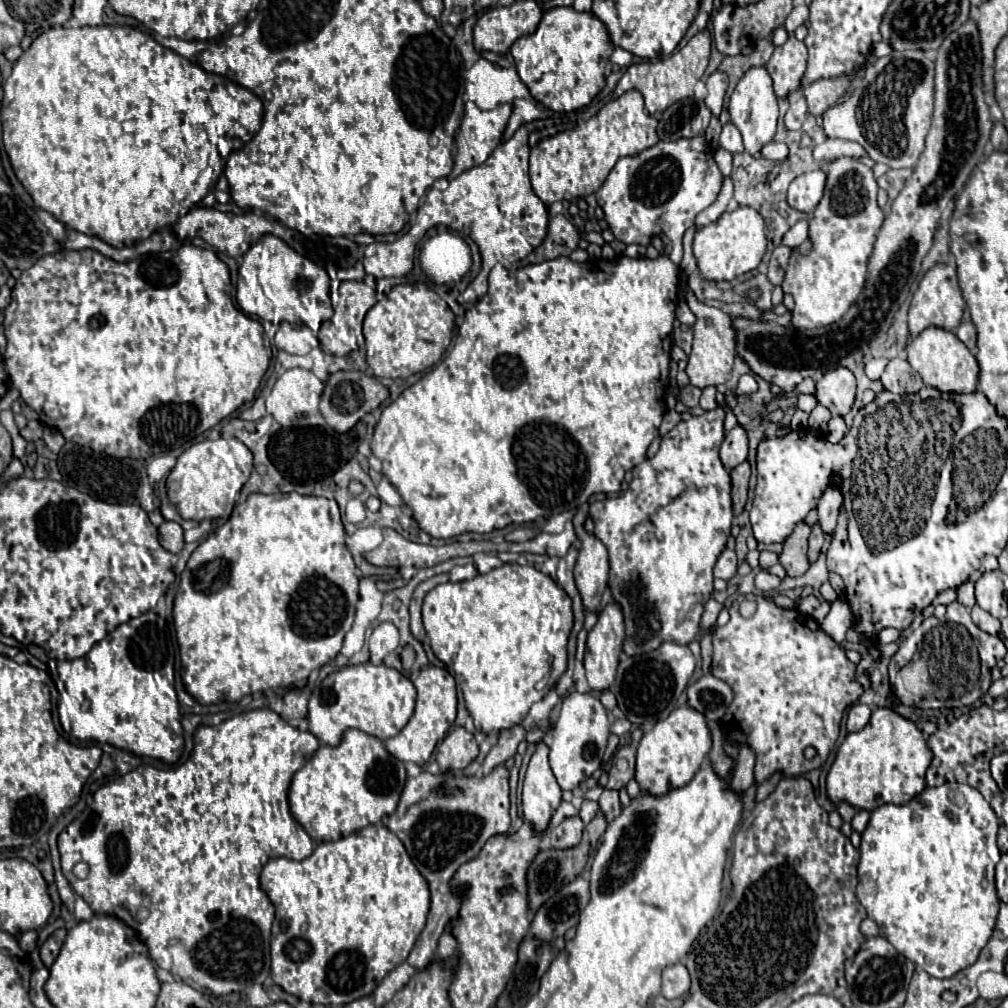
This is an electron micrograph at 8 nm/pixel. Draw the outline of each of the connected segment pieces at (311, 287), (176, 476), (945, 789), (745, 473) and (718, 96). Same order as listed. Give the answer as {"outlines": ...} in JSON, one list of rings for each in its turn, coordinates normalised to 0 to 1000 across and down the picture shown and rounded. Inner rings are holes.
{"outlines":[[[[262,233],[240,255],[234,281],[234,297],[242,311],[276,322],[278,318],[306,322],[315,330],[317,322],[329,314],[327,275],[306,255],[288,247],[278,235]]],[[[218,421],[194,435],[179,453],[165,475],[166,492],[183,515],[226,514],[237,494],[240,481],[250,469],[250,449],[234,434],[218,433]]],[[[938,777],[935,781],[919,781],[915,785],[913,791],[905,793],[899,799],[875,799],[871,803],[867,803],[863,807],[863,816],[859,820],[859,824],[855,826],[855,838],[853,838],[853,856],[851,856],[851,882],[849,882],[849,890],[851,894],[857,898],[861,910],[865,914],[869,914],[869,918],[873,920],[873,928],[879,930],[891,945],[895,945],[899,951],[903,951],[909,959],[917,961],[919,965],[923,965],[925,969],[931,971],[940,971],[944,967],[948,967],[950,963],[962,959],[972,943],[976,941],[976,938],[980,936],[982,928],[986,924],[988,918],[988,910],[990,910],[990,892],[987,878],[981,878],[981,873],[987,870],[987,860],[993,851],[993,846],[989,838],[989,827],[991,815],[988,807],[984,805],[982,797],[962,779],[954,779],[954,777]]],[[[738,457],[736,461],[730,461],[724,467],[726,473],[726,499],[728,499],[728,511],[734,511],[738,501],[740,501],[740,493],[742,493],[742,475],[744,475],[744,459]]],[[[708,70],[702,80],[700,80],[700,88],[702,88],[702,96],[700,96],[700,104],[708,114],[714,114],[716,108],[716,100],[722,88],[722,74],[716,70]]]]}

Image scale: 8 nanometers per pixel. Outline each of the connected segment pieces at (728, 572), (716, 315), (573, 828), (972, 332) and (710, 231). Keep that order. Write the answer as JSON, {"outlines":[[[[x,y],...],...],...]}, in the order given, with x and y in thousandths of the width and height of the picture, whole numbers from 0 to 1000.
{"outlines":[[[[718,545],[708,561],[708,572],[722,576],[728,570],[730,570],[730,549],[726,545]]],[[[685,289],[681,293],[681,301],[683,301],[685,309],[690,313],[688,340],[687,340],[687,350],[683,354],[683,364],[681,364],[681,370],[685,374],[685,382],[688,382],[692,386],[698,386],[702,382],[716,382],[722,378],[722,372],[728,364],[728,354],[730,354],[728,318],[712,305],[704,305],[704,303],[694,301]]],[[[563,811],[554,820],[546,824],[546,834],[550,842],[565,842],[573,838],[579,824],[579,816],[575,811]]],[[[952,320],[952,324],[948,326],[948,334],[964,348],[968,350],[968,324],[964,320]]],[[[732,205],[730,209],[720,209],[710,221],[692,227],[688,233],[688,255],[700,279],[726,279],[730,273],[750,267],[758,249],[758,217],[746,205]]]]}

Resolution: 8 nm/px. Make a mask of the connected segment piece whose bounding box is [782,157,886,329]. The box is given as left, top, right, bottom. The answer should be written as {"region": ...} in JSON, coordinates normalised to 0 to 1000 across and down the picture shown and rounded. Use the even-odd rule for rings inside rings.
{"region":[[[833,156],[819,166],[817,195],[812,201],[808,215],[804,219],[802,235],[806,239],[806,247],[802,253],[794,251],[792,247],[786,247],[780,275],[776,279],[778,291],[784,291],[790,299],[786,307],[786,322],[790,326],[808,326],[808,324],[819,324],[823,320],[829,320],[853,293],[859,279],[861,257],[863,257],[863,251],[867,249],[869,233],[879,215],[877,209],[871,205],[869,191],[871,191],[871,184],[865,174],[865,166],[853,162],[849,156]]]}

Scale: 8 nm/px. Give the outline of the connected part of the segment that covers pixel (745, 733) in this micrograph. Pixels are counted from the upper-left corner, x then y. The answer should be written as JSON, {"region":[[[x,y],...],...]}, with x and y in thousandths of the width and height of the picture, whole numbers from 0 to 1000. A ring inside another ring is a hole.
{"region":[[[732,590],[724,602],[724,616],[710,624],[706,638],[706,670],[720,676],[728,686],[728,695],[716,711],[714,721],[722,735],[734,739],[742,737],[750,745],[750,777],[756,777],[772,763],[778,765],[780,771],[788,771],[813,761],[831,733],[837,703],[857,688],[857,682],[849,676],[849,660],[839,654],[837,644],[827,638],[806,612],[798,612],[790,604],[776,604],[766,598],[766,594],[754,590]],[[740,594],[752,598],[746,612],[736,612],[732,606],[734,598]],[[800,741],[812,745],[806,755],[798,751]]]}

